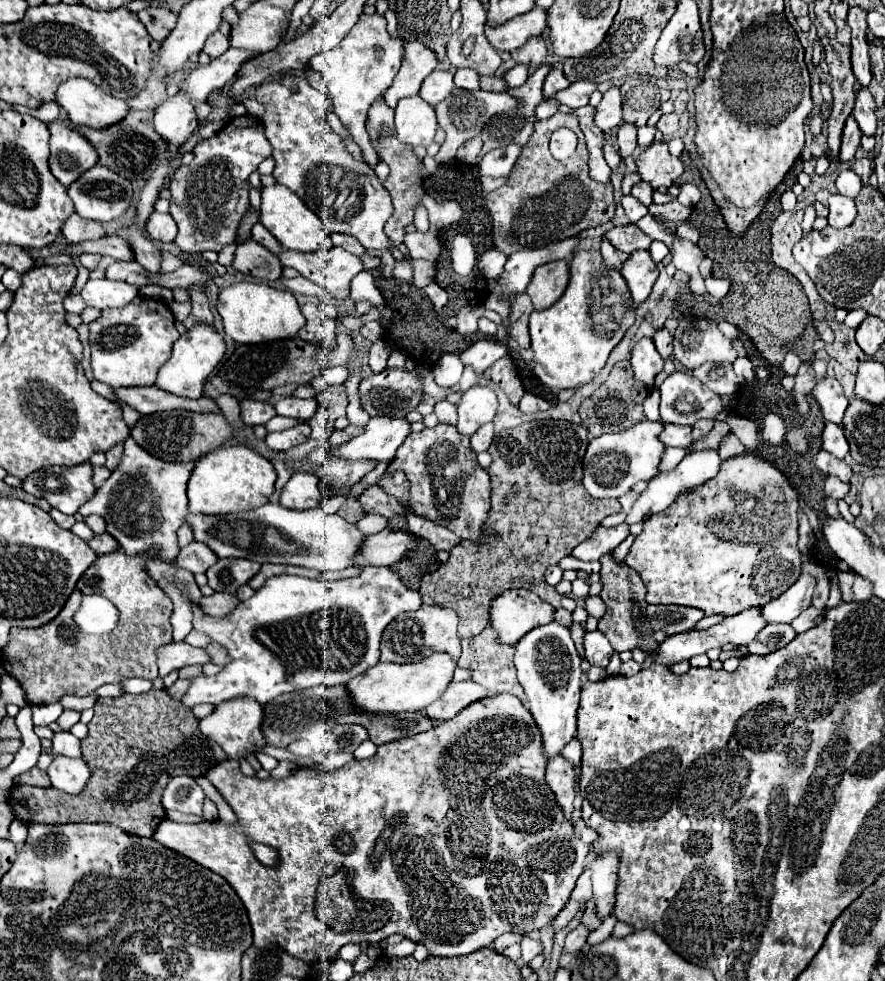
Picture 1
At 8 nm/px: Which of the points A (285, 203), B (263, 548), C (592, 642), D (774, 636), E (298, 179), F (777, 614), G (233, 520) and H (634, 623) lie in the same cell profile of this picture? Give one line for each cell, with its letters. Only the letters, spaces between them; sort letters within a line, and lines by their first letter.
A
B G
C
D
E
F
H

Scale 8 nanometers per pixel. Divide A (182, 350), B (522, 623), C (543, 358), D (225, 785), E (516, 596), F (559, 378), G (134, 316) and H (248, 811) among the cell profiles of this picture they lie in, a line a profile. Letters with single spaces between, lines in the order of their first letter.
A
B E
C F
D H
G

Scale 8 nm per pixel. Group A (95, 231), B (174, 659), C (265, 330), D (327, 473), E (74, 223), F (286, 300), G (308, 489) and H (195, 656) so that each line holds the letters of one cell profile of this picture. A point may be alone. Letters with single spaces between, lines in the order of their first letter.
A E
B H
C F
D
G

